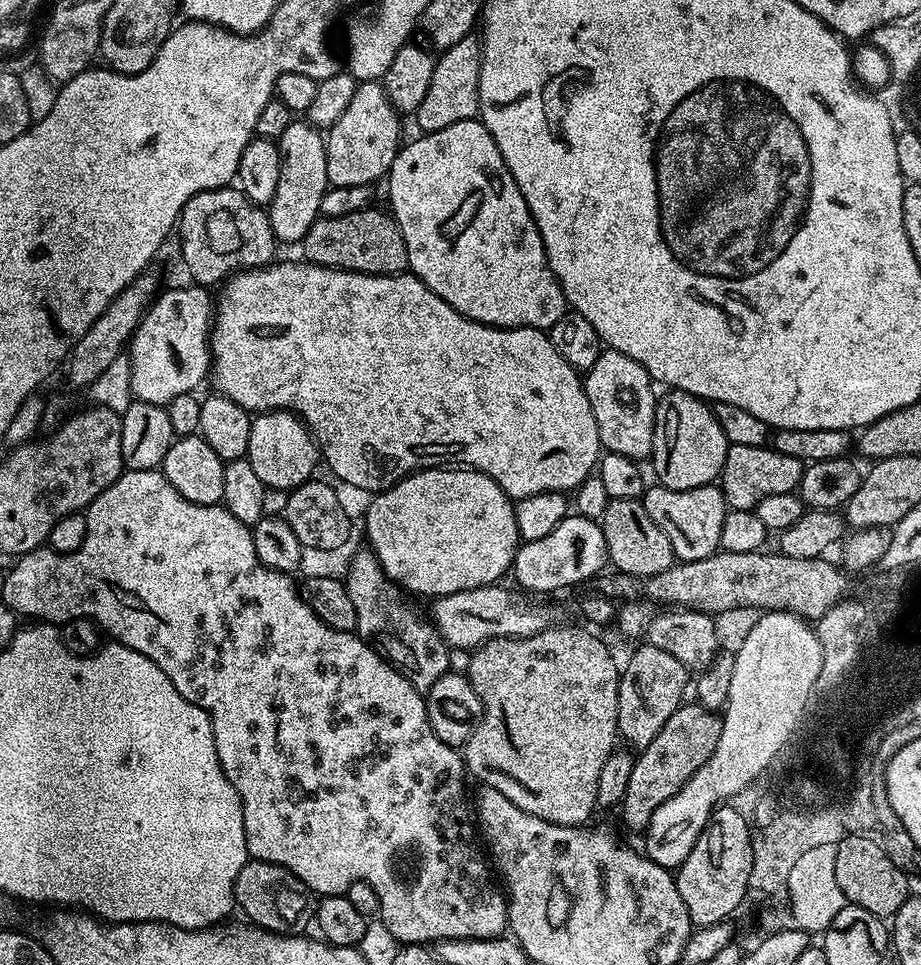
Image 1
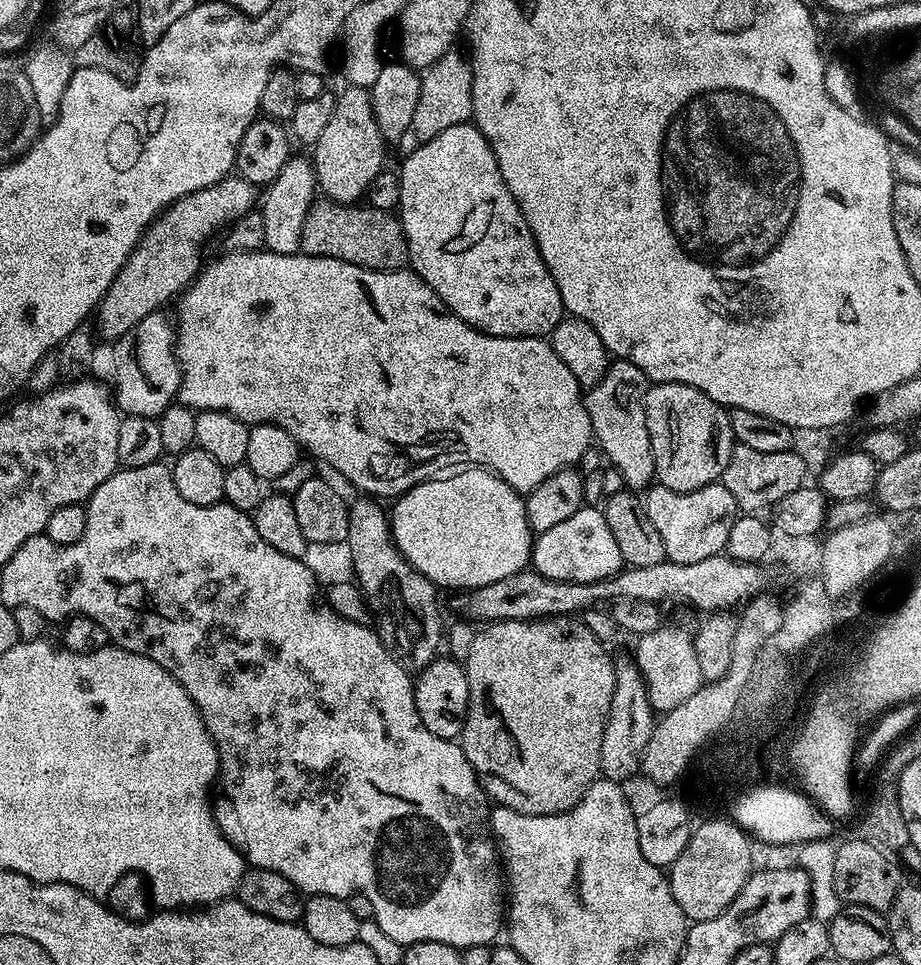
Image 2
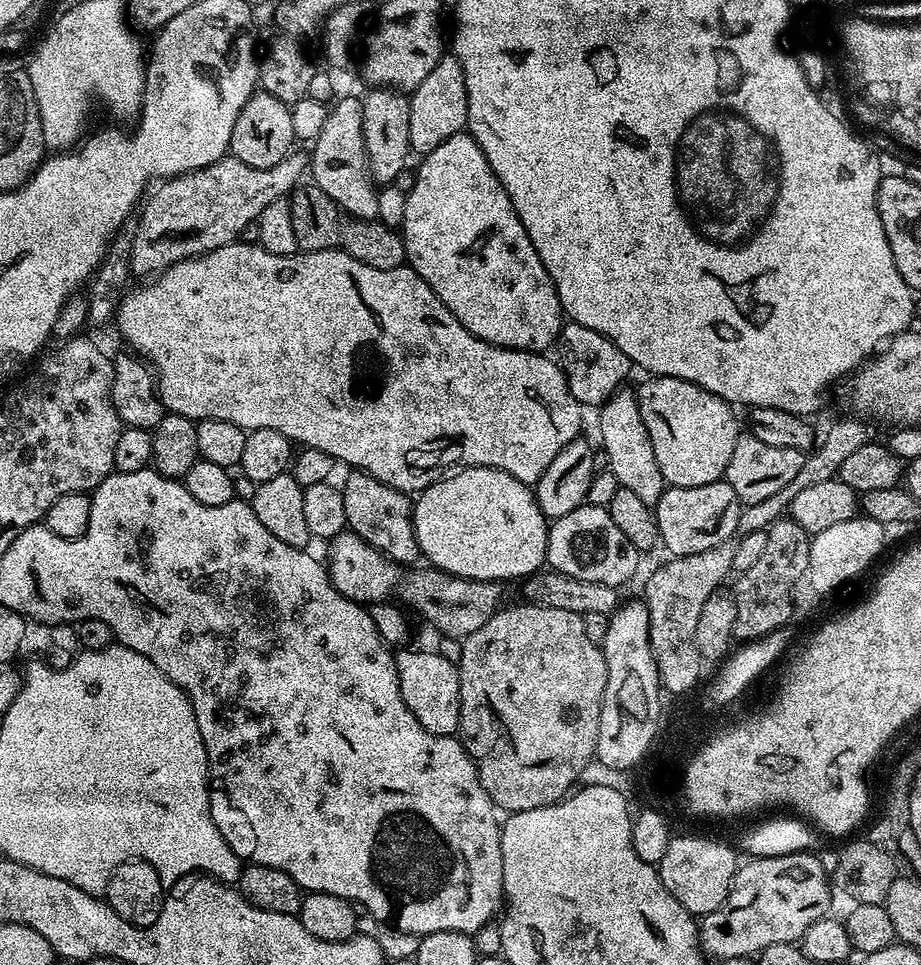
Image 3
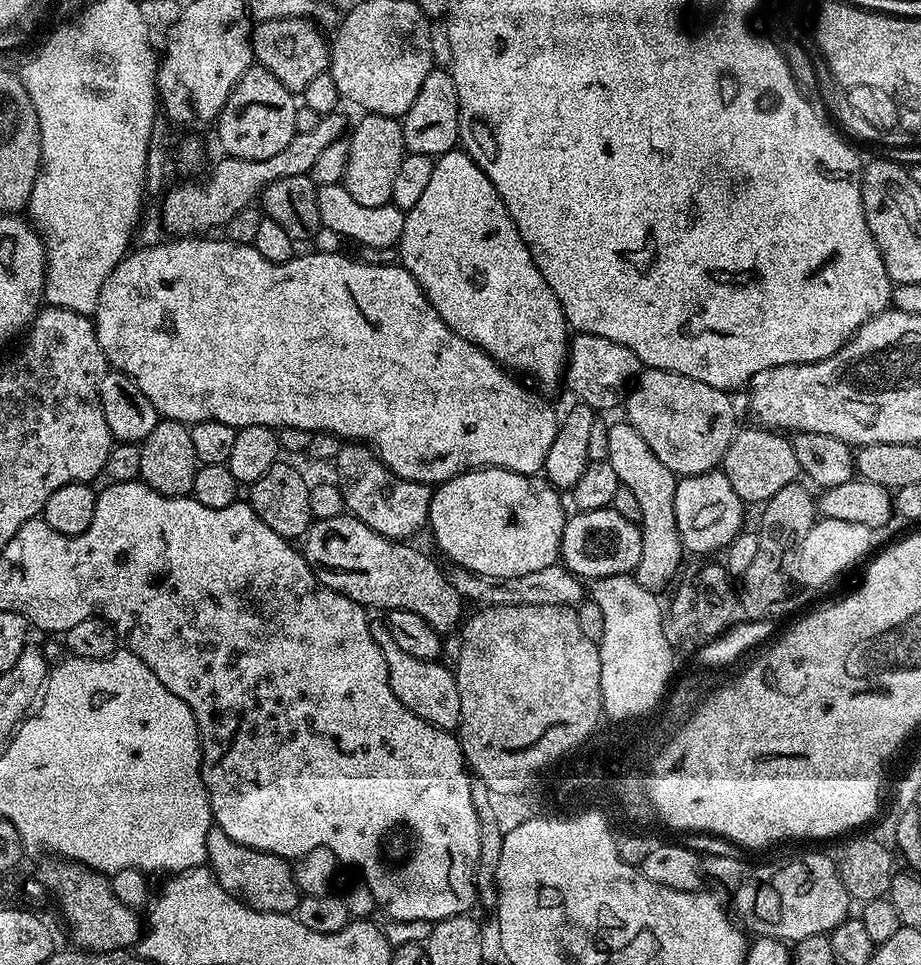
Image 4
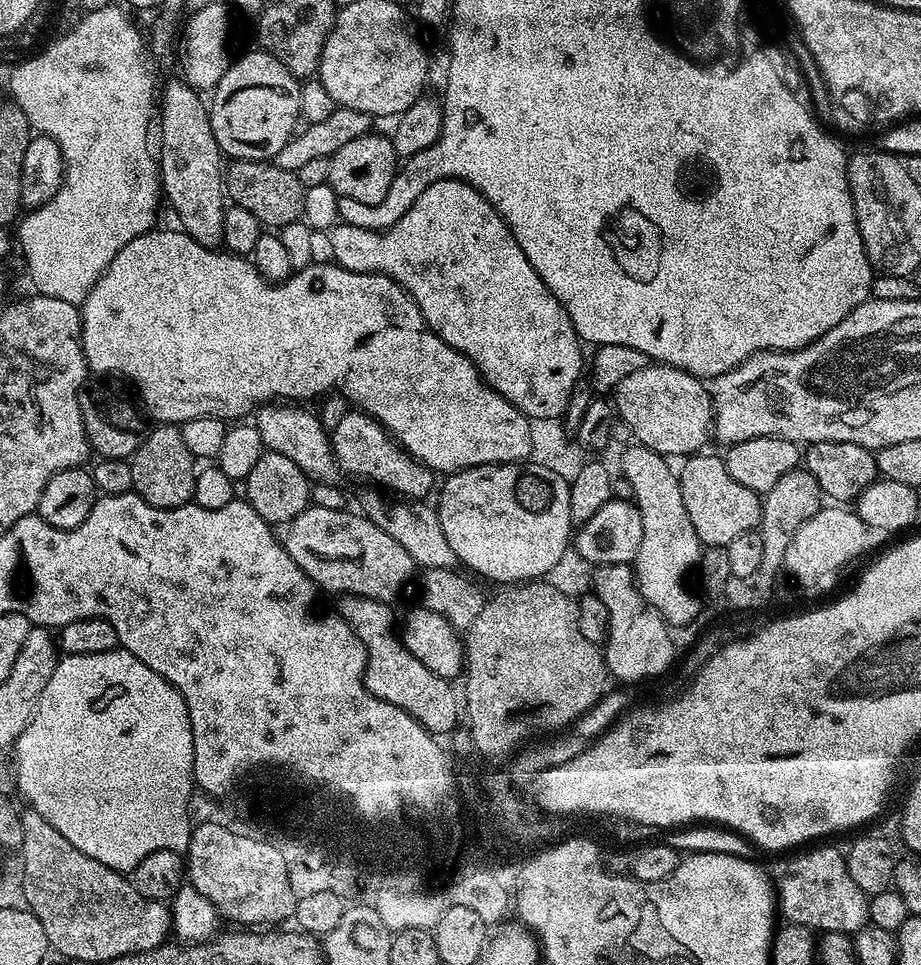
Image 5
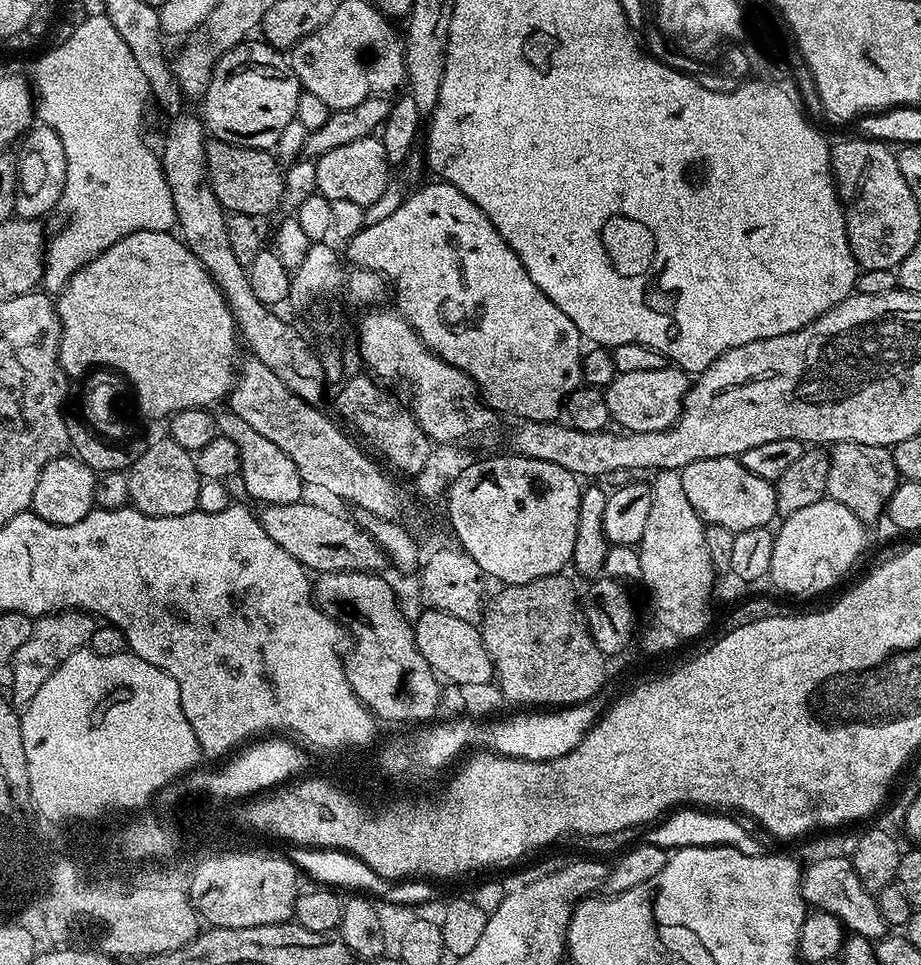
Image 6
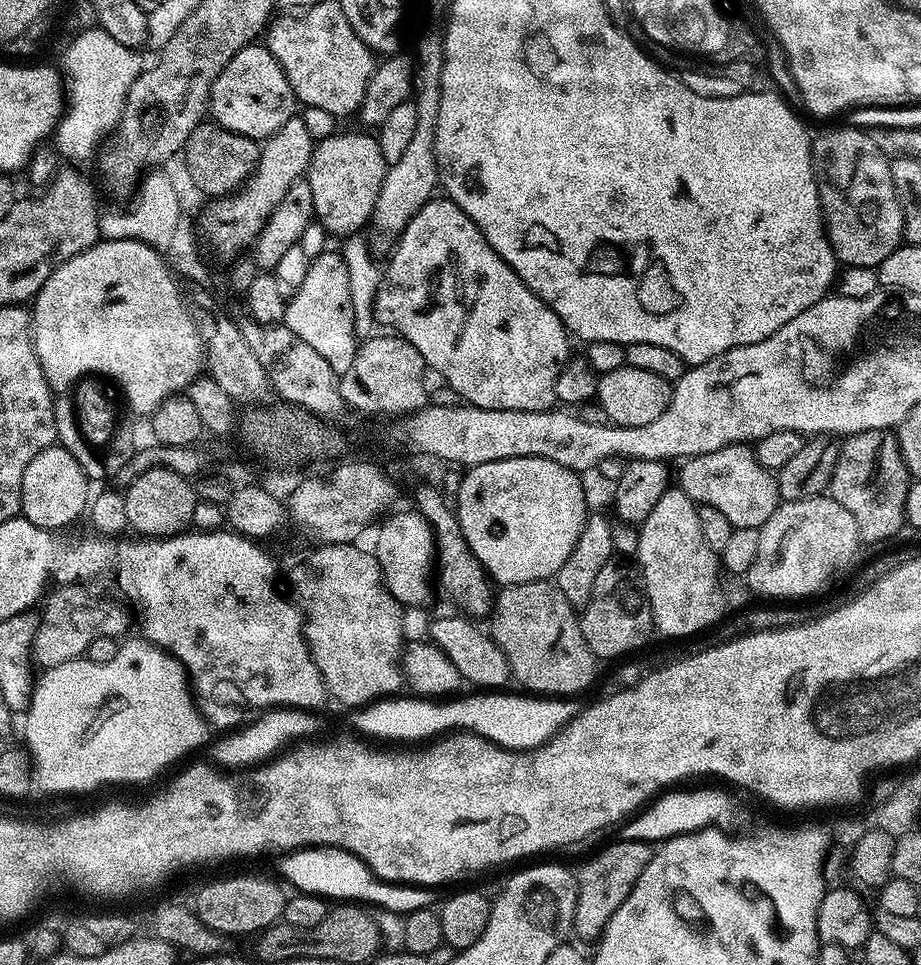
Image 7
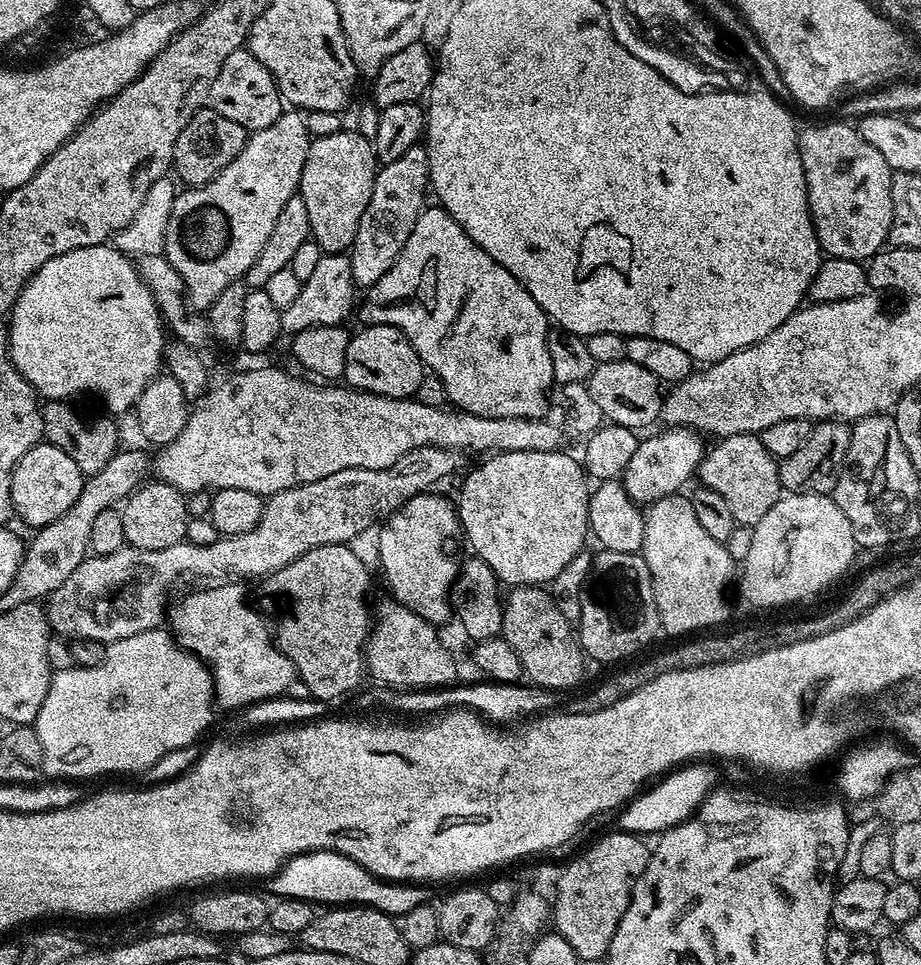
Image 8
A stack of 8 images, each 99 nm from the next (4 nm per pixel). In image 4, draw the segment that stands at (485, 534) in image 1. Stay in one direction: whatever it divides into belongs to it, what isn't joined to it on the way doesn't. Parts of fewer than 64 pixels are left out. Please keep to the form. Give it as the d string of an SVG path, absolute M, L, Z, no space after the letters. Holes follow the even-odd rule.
M474 468L467 472L460 472L457 476L451 476L449 480L445 480L433 491L432 501L430 502L430 510L428 511L427 527L432 528L432 536L436 539L436 544L452 559L453 565L465 568L471 572L478 574L486 574L487 576L497 576L498 578L514 578L514 574L531 574L533 570L542 570L545 566L557 563L560 555L560 543L562 542L562 530L566 519L566 511L564 512L564 504L560 501L561 493L539 475L523 476L517 472L511 472L509 468Z

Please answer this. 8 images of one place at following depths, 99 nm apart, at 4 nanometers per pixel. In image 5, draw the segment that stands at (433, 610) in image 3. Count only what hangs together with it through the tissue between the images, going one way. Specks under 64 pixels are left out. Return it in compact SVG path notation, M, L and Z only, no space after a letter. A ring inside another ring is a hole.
M310 506L298 514L298 518L290 521L282 532L284 549L298 562L298 566L311 578L313 585L325 588L328 592L345 596L365 596L385 602L395 601L395 596L412 580L412 571L417 571L418 565L412 561L412 555L386 530L382 530L373 520L352 510L330 510Z

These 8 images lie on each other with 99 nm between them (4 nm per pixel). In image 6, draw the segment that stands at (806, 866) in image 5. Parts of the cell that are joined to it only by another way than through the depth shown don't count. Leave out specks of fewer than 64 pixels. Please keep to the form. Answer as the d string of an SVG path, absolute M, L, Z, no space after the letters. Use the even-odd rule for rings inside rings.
M847 855L824 856L821 860L814 861L809 868L807 865L802 872L800 895L803 896L805 905L834 914L849 933L865 936L873 942L889 935L890 925L880 913L877 897L862 886Z

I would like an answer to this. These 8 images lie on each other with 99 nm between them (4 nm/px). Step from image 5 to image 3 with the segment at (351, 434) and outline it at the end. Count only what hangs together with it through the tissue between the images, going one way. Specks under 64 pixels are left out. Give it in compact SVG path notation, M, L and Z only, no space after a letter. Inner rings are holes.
M352 470L343 490L345 522L355 536L389 556L398 566L412 566L421 559L412 525L413 501L409 493L399 492L359 470ZM416 560L416 561L415 561Z

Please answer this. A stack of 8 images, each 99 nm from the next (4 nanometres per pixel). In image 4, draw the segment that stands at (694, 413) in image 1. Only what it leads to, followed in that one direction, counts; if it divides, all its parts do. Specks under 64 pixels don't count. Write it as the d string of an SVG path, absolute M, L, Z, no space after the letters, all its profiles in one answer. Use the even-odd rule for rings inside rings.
M649 368L641 371L627 393L626 420L634 426L634 430L638 430L638 434L642 434L642 438L646 438L646 446L654 450L658 462L662 462L662 466L669 468L676 477L711 472L723 461L726 450L738 431L736 408L728 396L731 395L725 389L706 386L706 382L698 382L694 378L686 378L682 374L666 370Z

